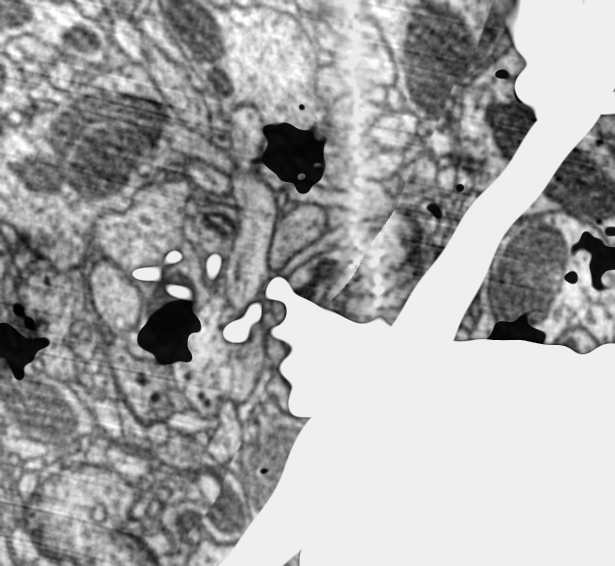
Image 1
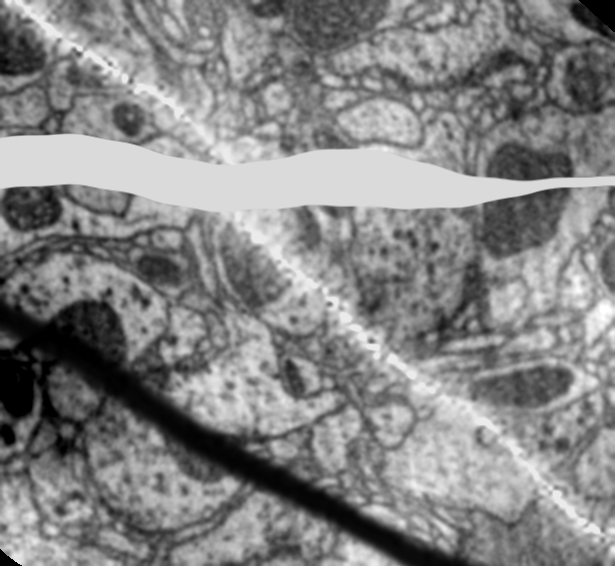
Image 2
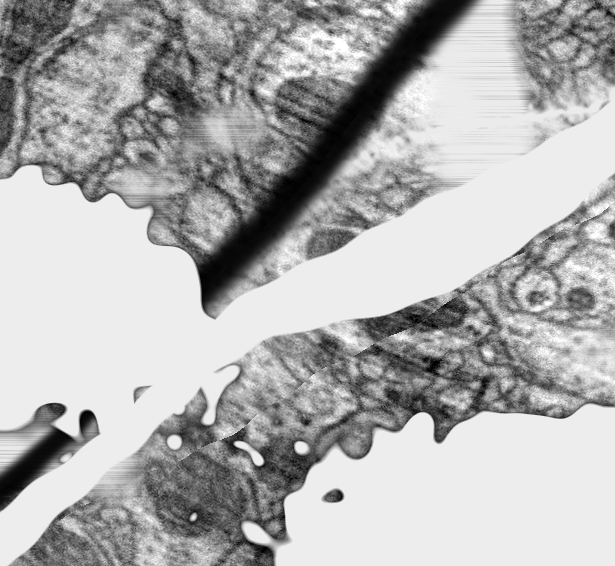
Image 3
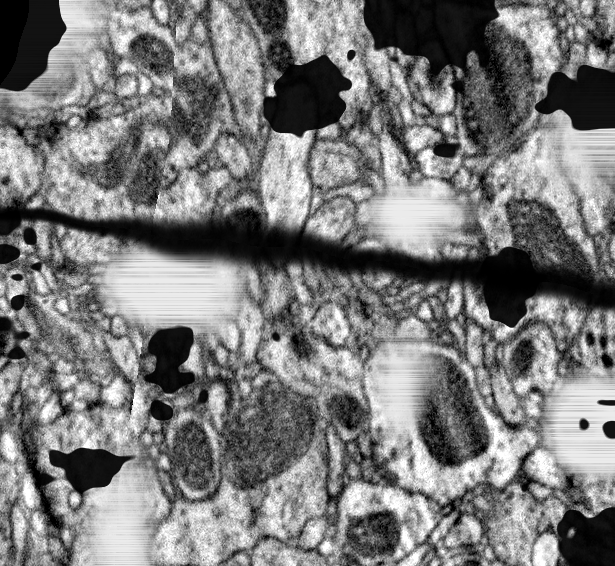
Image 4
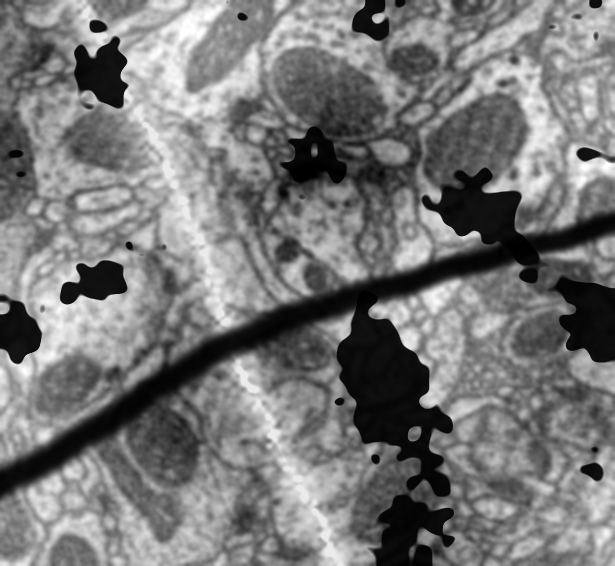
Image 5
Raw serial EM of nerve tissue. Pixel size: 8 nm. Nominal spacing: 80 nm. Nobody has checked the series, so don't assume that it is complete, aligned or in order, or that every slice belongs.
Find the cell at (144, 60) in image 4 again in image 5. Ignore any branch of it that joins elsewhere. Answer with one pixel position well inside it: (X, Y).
(9, 534)

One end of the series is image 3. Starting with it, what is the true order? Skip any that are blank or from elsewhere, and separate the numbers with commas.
3, 2, 5, 1, 4

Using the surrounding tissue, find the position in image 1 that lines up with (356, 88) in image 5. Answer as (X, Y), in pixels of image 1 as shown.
(537, 307)

